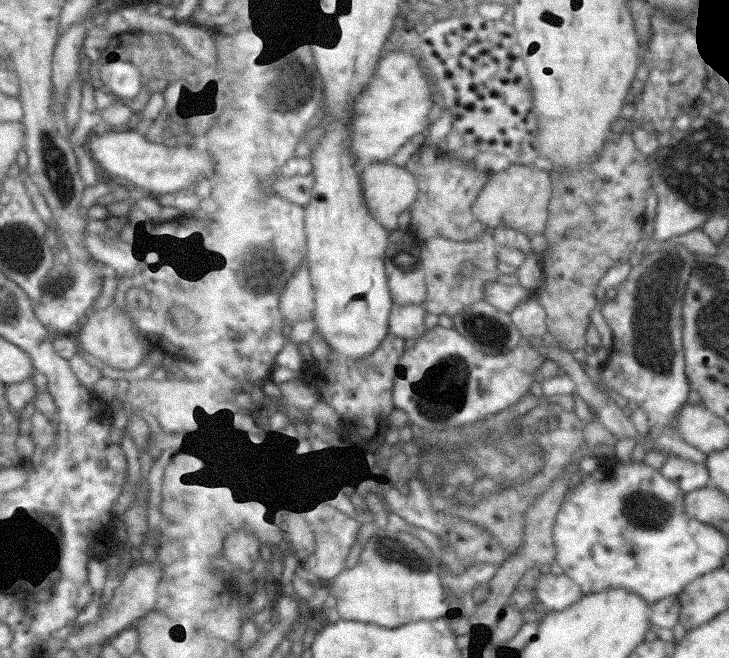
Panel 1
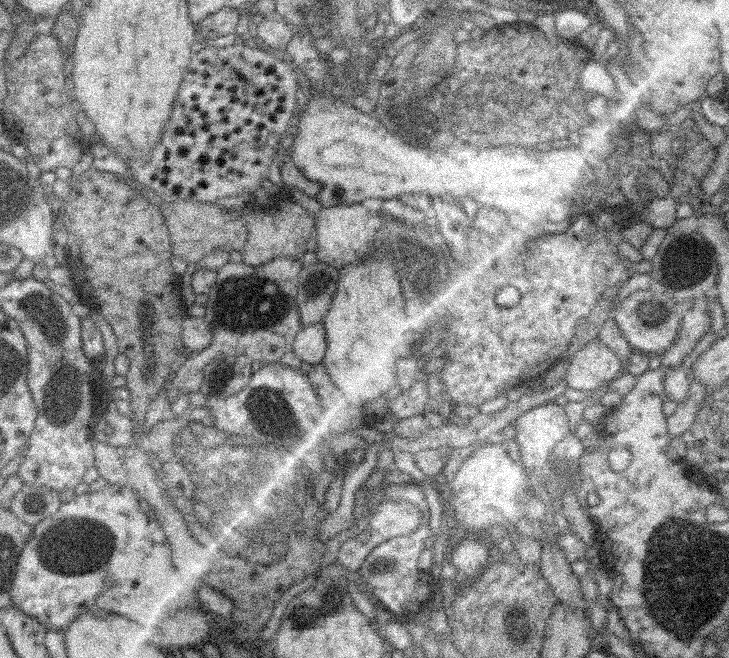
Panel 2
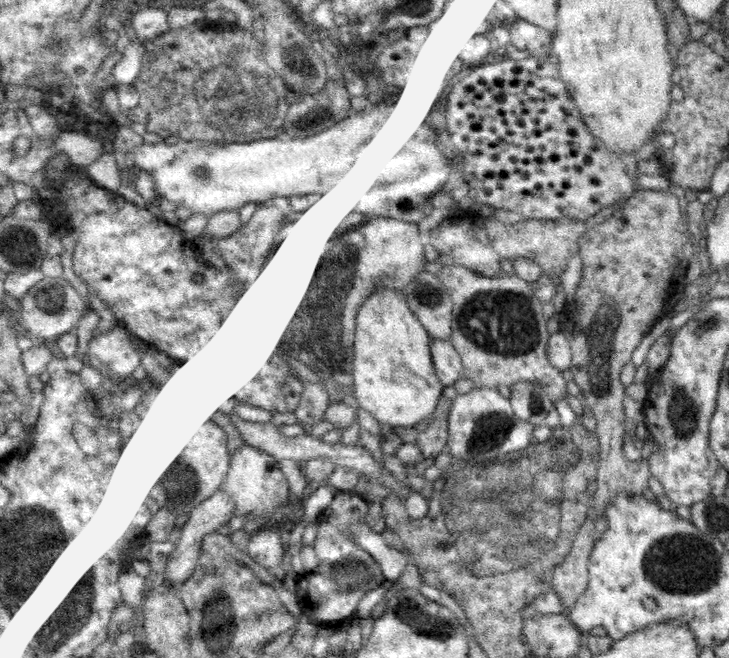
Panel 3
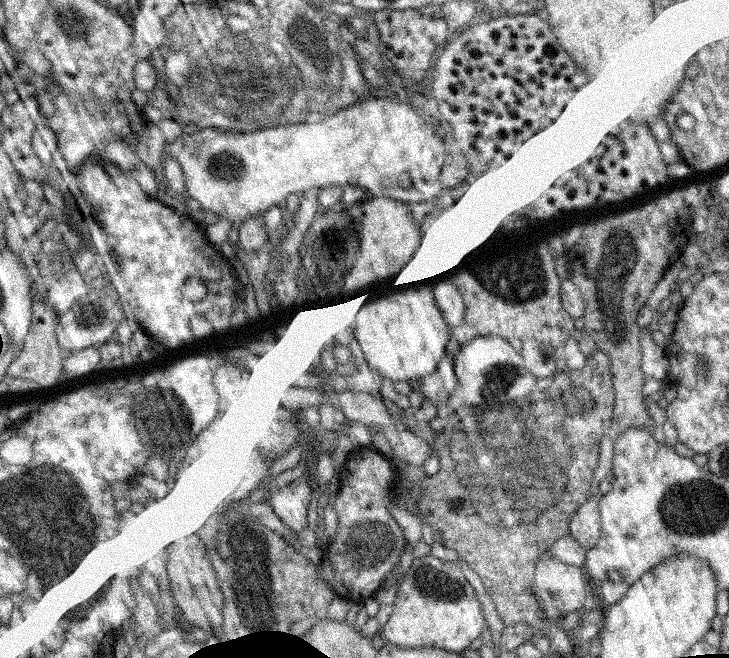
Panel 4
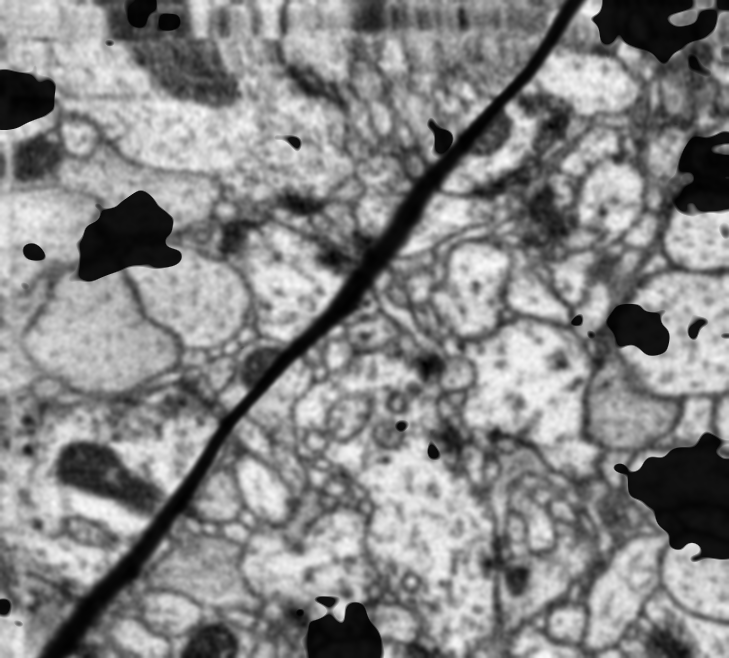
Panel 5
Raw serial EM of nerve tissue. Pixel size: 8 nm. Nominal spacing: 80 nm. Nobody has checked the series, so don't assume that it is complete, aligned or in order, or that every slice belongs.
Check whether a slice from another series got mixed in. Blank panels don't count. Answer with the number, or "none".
5

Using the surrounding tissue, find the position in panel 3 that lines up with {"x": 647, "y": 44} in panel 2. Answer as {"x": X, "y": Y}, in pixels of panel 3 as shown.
{"x": 69, "y": 36}

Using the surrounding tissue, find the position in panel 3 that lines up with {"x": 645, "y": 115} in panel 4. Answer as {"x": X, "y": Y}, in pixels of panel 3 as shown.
{"x": 627, "y": 132}

